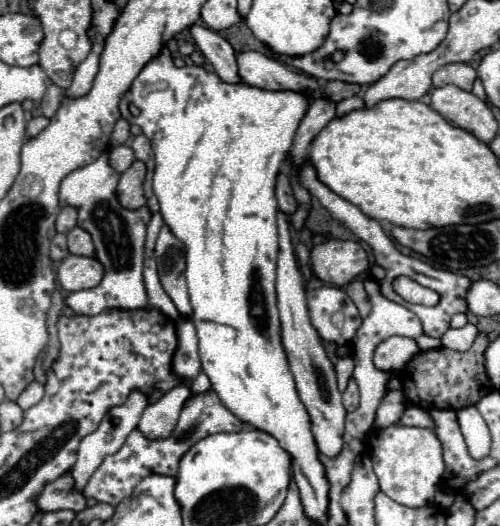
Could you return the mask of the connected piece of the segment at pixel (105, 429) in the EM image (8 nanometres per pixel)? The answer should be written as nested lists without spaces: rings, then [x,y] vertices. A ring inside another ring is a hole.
[[[138,390],[130,392],[128,400],[126,400],[124,404],[120,404],[120,406],[110,408],[110,410],[106,412],[104,420],[100,422],[98,430],[92,432],[92,434],[88,434],[88,436],[80,442],[80,448],[78,448],[78,460],[76,460],[74,468],[72,468],[74,490],[82,492],[84,486],[86,486],[86,482],[88,482],[88,478],[90,478],[90,476],[94,474],[94,470],[100,466],[100,462],[104,460],[104,456],[114,454],[116,450],[120,450],[120,446],[124,444],[126,436],[138,426],[138,420],[140,420],[140,416],[142,416],[142,412],[144,412],[146,406],[148,406],[148,396],[146,396],[144,392],[138,392]]]

